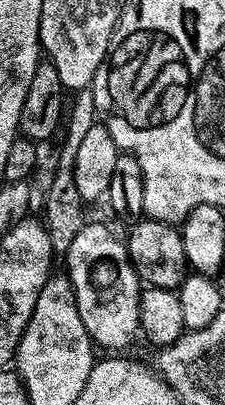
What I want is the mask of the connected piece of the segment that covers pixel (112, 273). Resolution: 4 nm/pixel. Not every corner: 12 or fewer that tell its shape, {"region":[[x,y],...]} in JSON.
{"region":[[86,222],[64,255],[95,347],[139,333],[142,281],[125,243]]}

